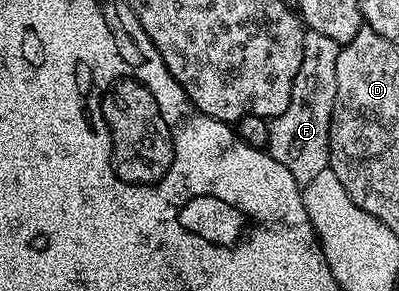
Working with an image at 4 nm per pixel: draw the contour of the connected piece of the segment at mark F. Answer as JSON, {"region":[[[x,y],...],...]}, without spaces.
{"region":[[[310,30],[303,34],[303,57],[301,66],[297,70],[297,78],[293,78],[293,90],[289,98],[289,106],[281,115],[270,121],[269,142],[266,151],[271,153],[289,174],[300,185],[308,184],[316,174],[321,174],[331,163],[329,154],[329,126],[333,114],[333,102],[337,98],[337,58],[339,57],[340,44],[333,42],[333,38],[325,38],[325,34],[317,34]]]}

